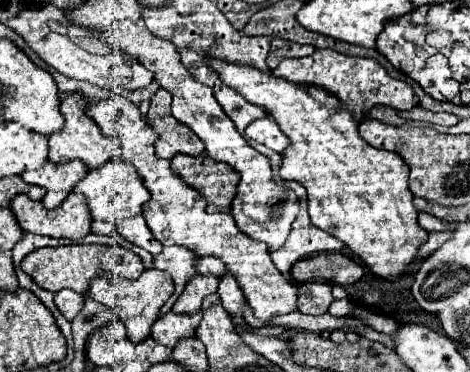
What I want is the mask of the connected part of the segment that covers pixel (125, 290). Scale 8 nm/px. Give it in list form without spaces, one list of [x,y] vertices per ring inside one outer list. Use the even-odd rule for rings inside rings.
[[[150,268],[150,270],[144,270],[138,280],[126,280],[126,278],[118,278],[118,276],[94,278],[90,284],[88,296],[94,298],[96,302],[108,306],[110,310],[114,310],[120,316],[120,320],[126,324],[130,340],[140,342],[152,334],[152,324],[158,318],[158,310],[172,296],[172,292],[174,292],[174,282],[170,280],[170,274]]]

